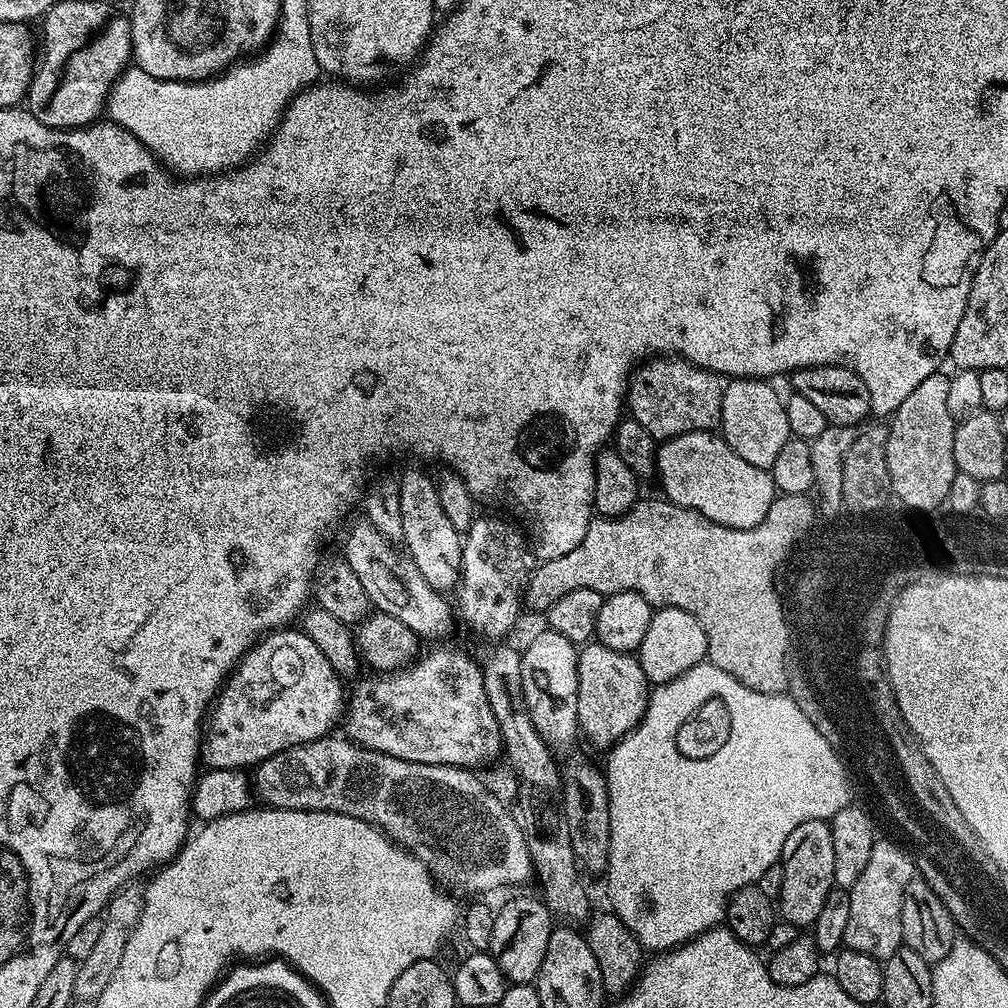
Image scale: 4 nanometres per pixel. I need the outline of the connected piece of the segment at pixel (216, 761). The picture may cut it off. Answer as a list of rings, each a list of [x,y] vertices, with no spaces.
[[[277,630],[267,633],[255,646],[248,649],[244,653],[244,657],[240,659],[231,676],[224,681],[214,703],[210,708],[210,715],[206,720],[206,731],[202,736],[202,760],[208,763],[209,769],[214,768],[238,768],[241,770],[251,769],[257,764],[261,764],[266,758],[270,758],[279,752],[285,752],[288,748],[293,748],[299,744],[306,742],[314,742],[321,740],[323,736],[329,735],[333,731],[332,728],[336,723],[341,723],[342,713],[346,708],[346,688],[342,685],[342,678],[334,670],[334,666],[330,666],[330,662],[326,662],[326,654],[322,654],[322,650],[318,650],[318,646],[314,646],[314,642],[310,642],[308,635],[302,630],[296,632],[288,632],[292,630]]]

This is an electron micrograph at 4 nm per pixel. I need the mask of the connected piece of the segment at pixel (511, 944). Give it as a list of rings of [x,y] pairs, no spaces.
[[[520,896],[517,900],[508,900],[495,913],[494,934],[490,955],[498,962],[498,970],[502,970],[508,984],[532,984],[538,970],[542,966],[542,958],[546,958],[546,942],[550,942],[550,934],[554,927],[554,917],[544,905],[542,899],[535,896]]]

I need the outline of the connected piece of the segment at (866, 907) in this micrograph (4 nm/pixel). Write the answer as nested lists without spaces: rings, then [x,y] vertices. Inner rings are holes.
[[[891,838],[877,839],[874,850],[870,850],[870,862],[866,862],[866,870],[858,877],[858,882],[850,890],[850,919],[846,925],[844,948],[853,948],[862,954],[870,954],[875,960],[886,961],[894,950],[903,944],[902,902],[906,894],[906,886],[914,879],[913,858],[896,840]]]

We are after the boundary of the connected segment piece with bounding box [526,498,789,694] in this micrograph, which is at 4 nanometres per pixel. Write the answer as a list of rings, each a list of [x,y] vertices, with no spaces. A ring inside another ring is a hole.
[[[667,498],[659,499],[641,499],[621,516],[597,515],[592,519],[588,523],[586,538],[582,538],[582,542],[578,542],[578,546],[574,546],[574,550],[570,550],[570,554],[562,554],[562,558],[543,561],[532,573],[532,580],[528,583],[526,593],[527,607],[529,609],[532,607],[540,614],[547,613],[548,608],[554,606],[554,602],[558,602],[558,598],[570,594],[570,590],[598,590],[598,594],[602,594],[605,598],[619,592],[637,592],[642,594],[642,598],[646,598],[646,602],[652,605],[653,609],[677,608],[694,614],[694,618],[698,618],[698,626],[702,626],[702,630],[706,634],[707,659],[714,666],[718,666],[718,670],[726,670],[726,674],[738,678],[738,682],[742,682],[742,686],[750,686],[750,690],[758,690],[766,694],[783,693],[789,687],[789,682],[784,678],[784,668],[780,668],[780,656],[784,656],[784,624],[780,624],[780,608],[776,608],[776,600],[772,600],[772,580],[768,580],[768,576],[772,576],[772,564],[776,564],[776,560],[780,560],[780,556],[784,556],[784,548],[788,548],[788,544],[778,546],[776,542],[768,542],[768,546],[762,548],[760,536],[764,538],[764,532],[762,534],[758,532],[758,540],[756,540],[753,529],[752,534],[744,534],[744,528],[731,528],[725,524],[719,524],[706,518],[701,512],[695,512],[693,508],[684,508],[680,504],[672,503]]]

